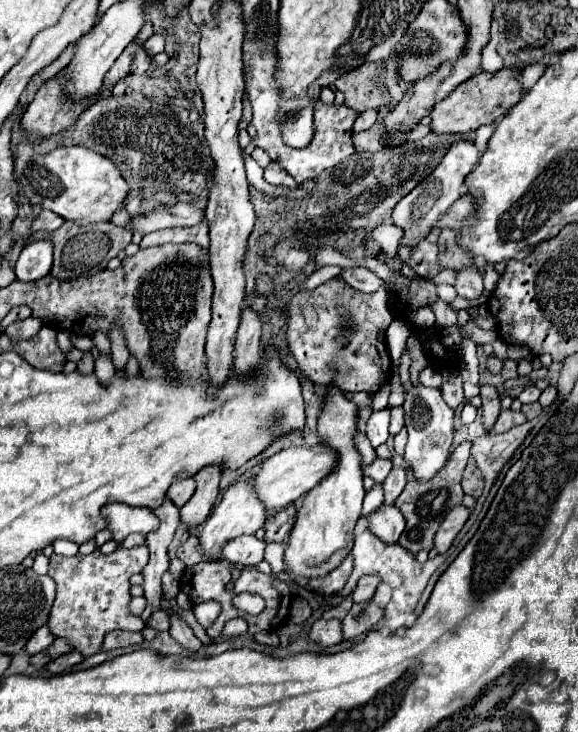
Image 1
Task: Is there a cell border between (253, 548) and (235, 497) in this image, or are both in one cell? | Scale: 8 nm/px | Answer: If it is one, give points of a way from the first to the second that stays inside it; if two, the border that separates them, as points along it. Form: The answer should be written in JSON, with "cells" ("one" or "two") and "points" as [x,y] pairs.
{"cells":"two","points":[[220,559],[222,548],[225,547],[226,542],[229,542],[230,540],[237,538],[238,536],[254,535]]}

